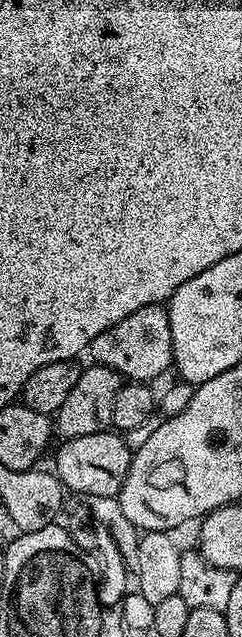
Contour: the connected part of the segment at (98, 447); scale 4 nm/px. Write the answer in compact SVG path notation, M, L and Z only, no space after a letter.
M110 429L93 432L89 436L77 436L66 439L63 447L55 454L53 473L63 485L64 491L75 494L87 494L88 499L101 496L116 497L125 484L129 472L132 451L126 446L124 435Z

